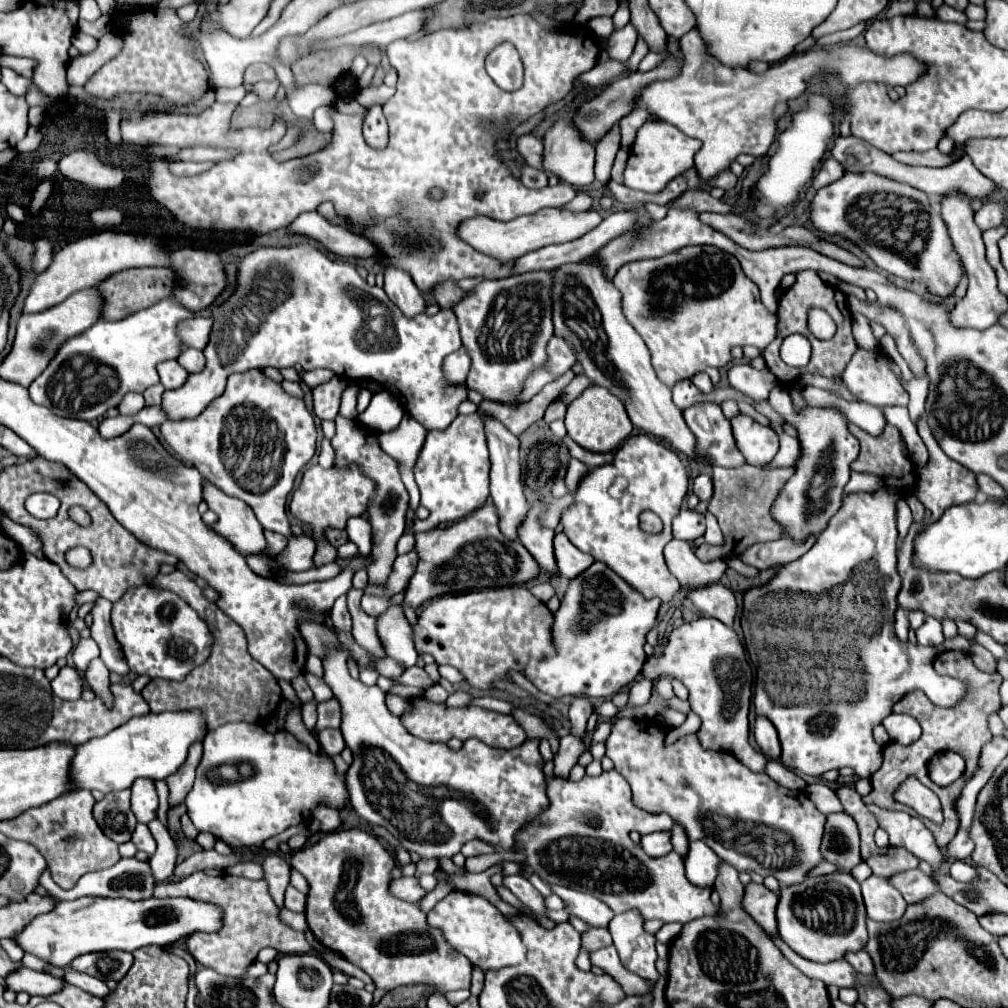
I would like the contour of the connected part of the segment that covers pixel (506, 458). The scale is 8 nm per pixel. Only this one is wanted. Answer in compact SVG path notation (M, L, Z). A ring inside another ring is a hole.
M481 416L485 422L489 452L491 452L491 500L497 506L501 514L501 532L507 538L517 540L517 526L521 524L521 518L525 518L529 504L523 494L521 484L521 462L519 462L519 438L513 436L499 420L491 416Z

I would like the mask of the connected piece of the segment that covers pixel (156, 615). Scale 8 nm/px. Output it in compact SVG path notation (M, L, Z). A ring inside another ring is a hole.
M131 586L117 602L113 602L111 624L133 674L183 680L193 668L201 666L211 656L213 634L207 622L201 620L197 612L171 590Z

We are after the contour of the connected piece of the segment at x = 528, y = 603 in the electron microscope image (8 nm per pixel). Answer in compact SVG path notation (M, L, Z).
M525 586L485 588L425 602L413 626L413 644L417 654L431 654L437 664L455 666L473 688L489 690L493 680L507 680L507 670L521 672L525 658L553 654L551 626L553 614Z

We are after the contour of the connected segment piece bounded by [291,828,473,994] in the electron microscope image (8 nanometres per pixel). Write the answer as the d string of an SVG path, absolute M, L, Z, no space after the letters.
M361 828L339 830L325 834L317 844L305 846L291 854L291 866L299 870L309 882L307 894L307 922L309 930L325 948L345 956L349 962L363 968L375 982L377 988L389 992L405 984L429 984L437 992L449 992L459 988L469 988L471 984L471 962L449 946L439 928L429 928L427 914L421 912L419 904L403 902L389 892L391 870L395 868L395 858L381 840Z

